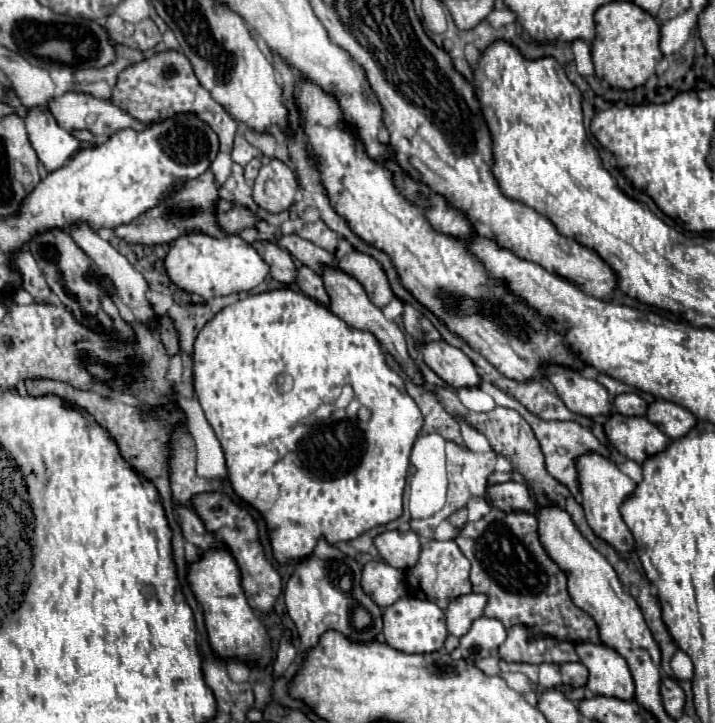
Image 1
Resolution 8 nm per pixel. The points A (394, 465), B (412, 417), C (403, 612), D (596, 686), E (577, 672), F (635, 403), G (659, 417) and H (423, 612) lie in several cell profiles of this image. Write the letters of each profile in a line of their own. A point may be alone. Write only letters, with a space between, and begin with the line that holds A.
A B
C H
D
E
F
G

